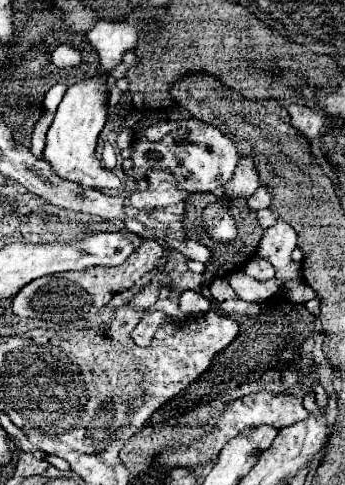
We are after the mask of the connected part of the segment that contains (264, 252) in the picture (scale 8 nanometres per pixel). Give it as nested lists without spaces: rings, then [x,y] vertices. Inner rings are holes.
[[[275,222],[275,226],[267,228],[257,246],[257,256],[265,258],[275,267],[275,277],[283,280],[284,284],[301,278],[301,264],[291,262],[291,252],[295,246],[297,234],[287,222]]]

